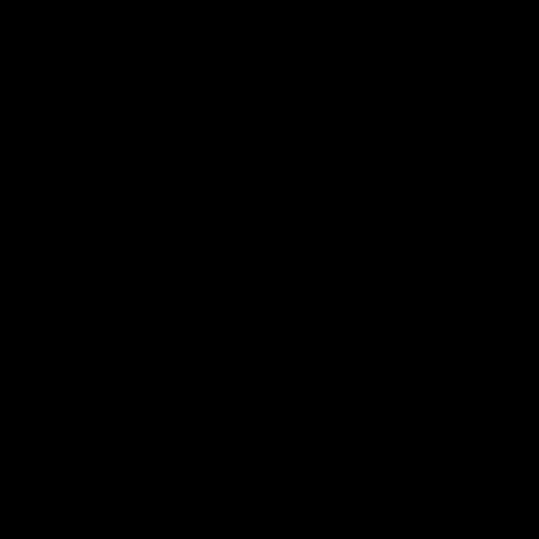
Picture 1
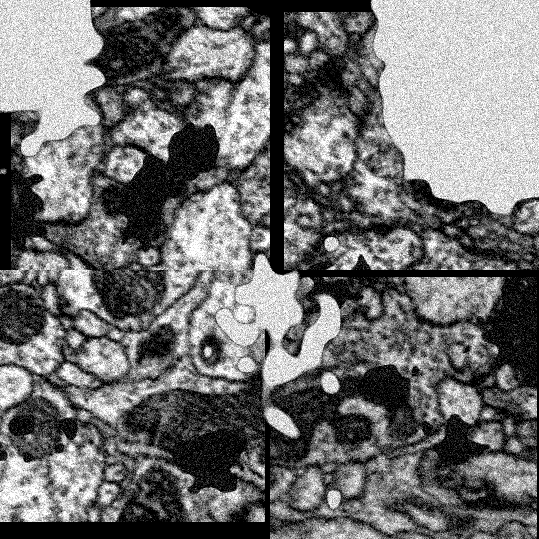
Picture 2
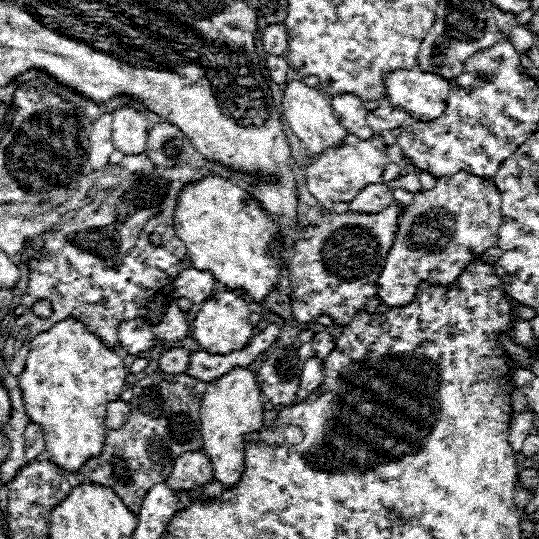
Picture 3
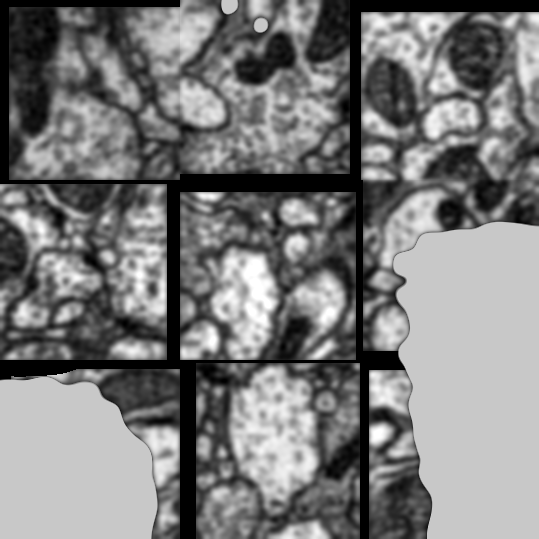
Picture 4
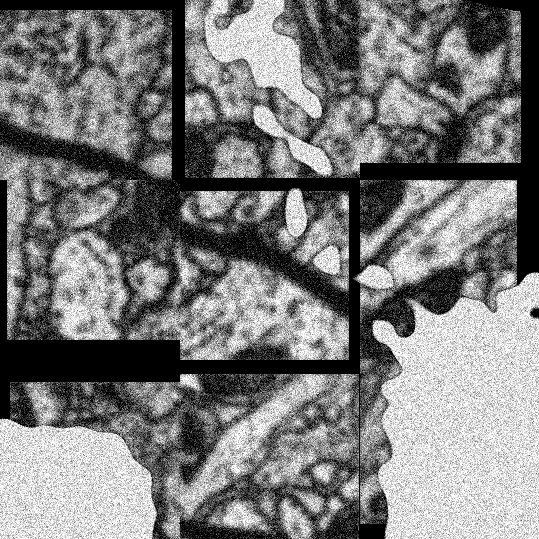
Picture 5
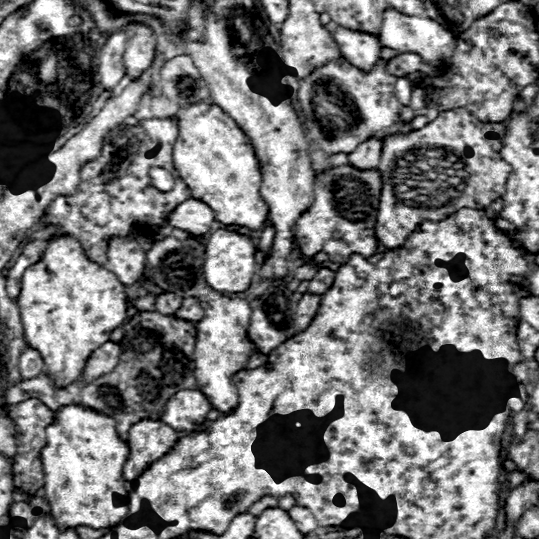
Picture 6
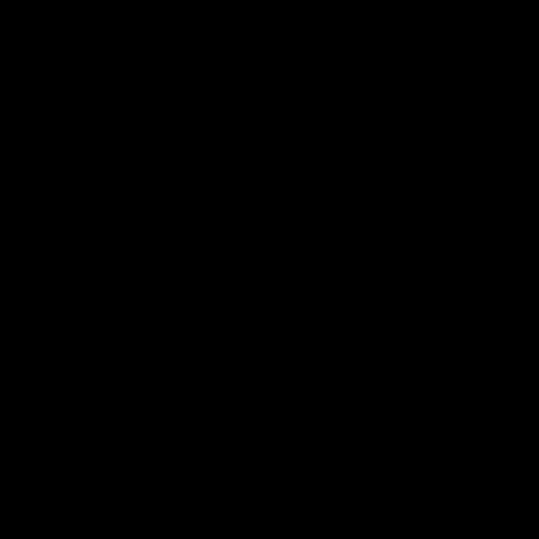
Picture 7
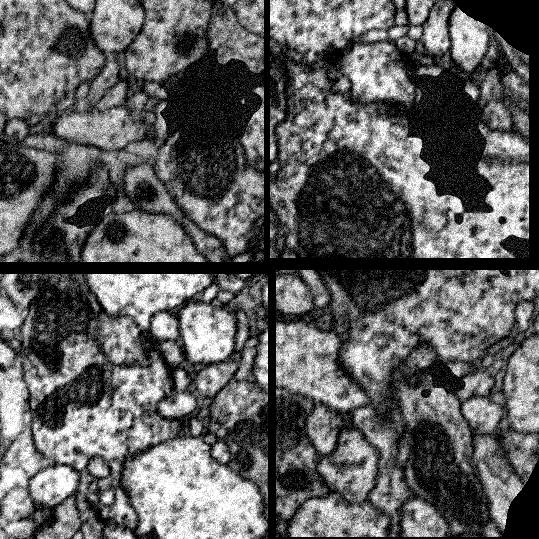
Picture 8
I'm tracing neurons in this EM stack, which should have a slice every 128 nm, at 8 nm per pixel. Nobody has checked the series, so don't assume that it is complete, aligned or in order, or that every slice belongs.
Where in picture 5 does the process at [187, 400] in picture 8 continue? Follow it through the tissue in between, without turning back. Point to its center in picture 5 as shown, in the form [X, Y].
[300, 527]

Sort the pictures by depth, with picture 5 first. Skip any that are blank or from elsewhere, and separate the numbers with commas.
5, 6, 3, 8, 2, 4

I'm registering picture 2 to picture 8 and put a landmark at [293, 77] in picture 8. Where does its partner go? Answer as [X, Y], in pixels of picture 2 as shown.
[329, 229]

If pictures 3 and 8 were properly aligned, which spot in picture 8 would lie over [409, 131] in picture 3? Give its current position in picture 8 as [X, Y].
[134, 55]

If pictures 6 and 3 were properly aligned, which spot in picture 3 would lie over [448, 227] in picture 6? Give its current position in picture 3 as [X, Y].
[446, 278]

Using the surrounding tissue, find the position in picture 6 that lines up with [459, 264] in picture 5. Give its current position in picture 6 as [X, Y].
[99, 14]

